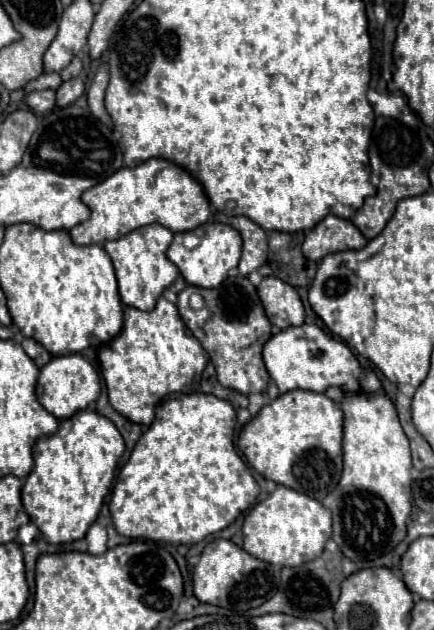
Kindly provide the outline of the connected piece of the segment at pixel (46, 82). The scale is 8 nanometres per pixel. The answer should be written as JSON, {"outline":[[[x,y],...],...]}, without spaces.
{"outline":[[[51,72],[51,74],[41,74],[39,78],[31,80],[25,90],[31,92],[31,90],[43,90],[43,89],[57,89],[57,86],[61,86],[61,74],[59,72]]]}

